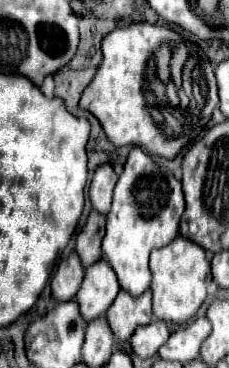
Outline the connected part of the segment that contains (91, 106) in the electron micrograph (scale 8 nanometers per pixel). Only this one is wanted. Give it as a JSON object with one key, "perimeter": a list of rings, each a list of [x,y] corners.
{"perimeter":[[[141,24],[115,28],[111,34],[103,38],[101,50],[103,50],[103,60],[97,68],[95,78],[85,88],[79,106],[91,112],[99,120],[113,146],[117,148],[139,146],[147,154],[173,160],[189,144],[191,138],[189,136],[167,138],[163,130],[153,122],[147,110],[147,102],[143,96],[143,82],[145,82],[145,64],[153,56],[153,46],[149,44],[149,40],[145,40],[141,32]]]}

